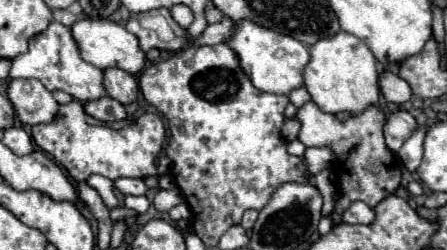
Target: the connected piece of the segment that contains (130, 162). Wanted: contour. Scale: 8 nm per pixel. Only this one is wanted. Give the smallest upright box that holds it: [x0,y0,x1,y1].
[32,101,164,181]

